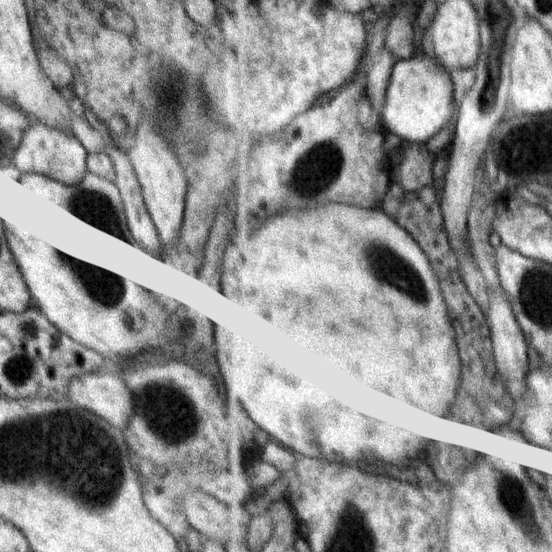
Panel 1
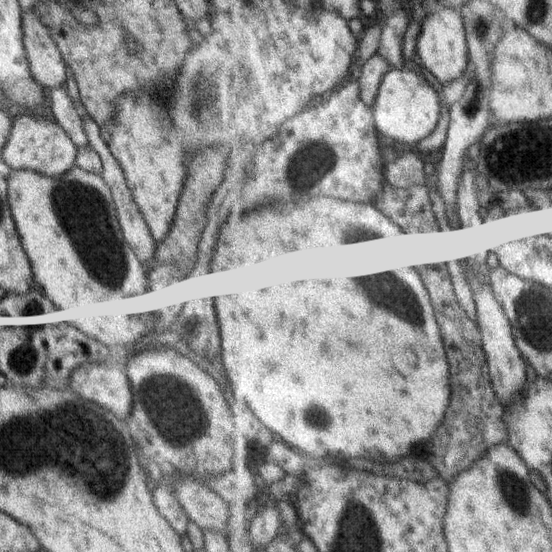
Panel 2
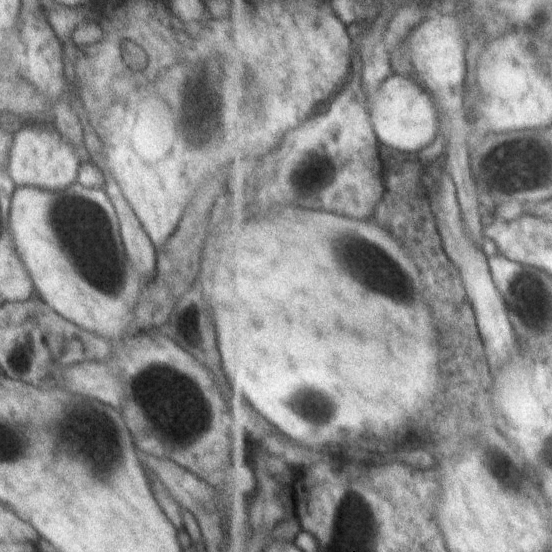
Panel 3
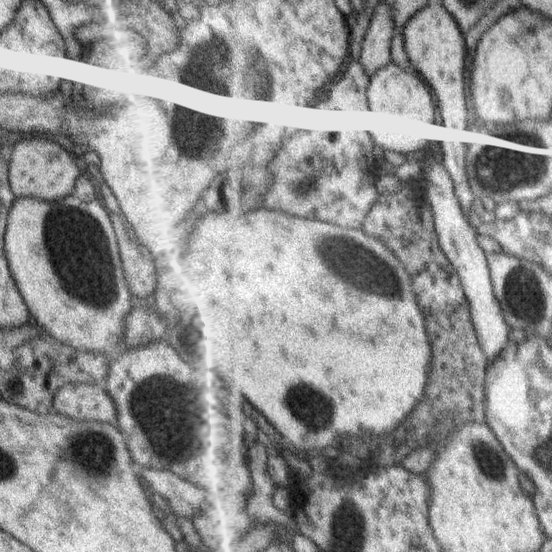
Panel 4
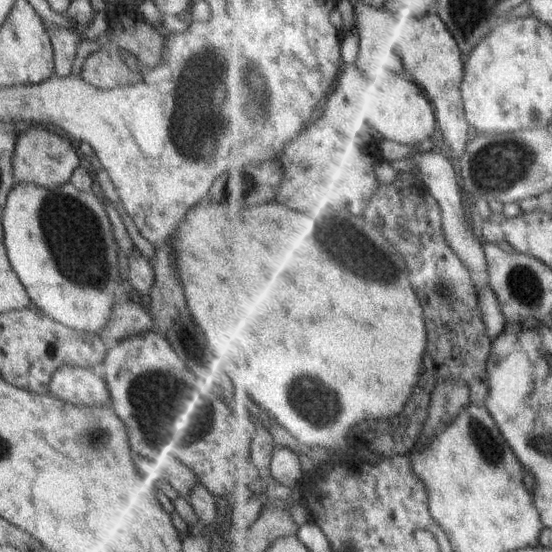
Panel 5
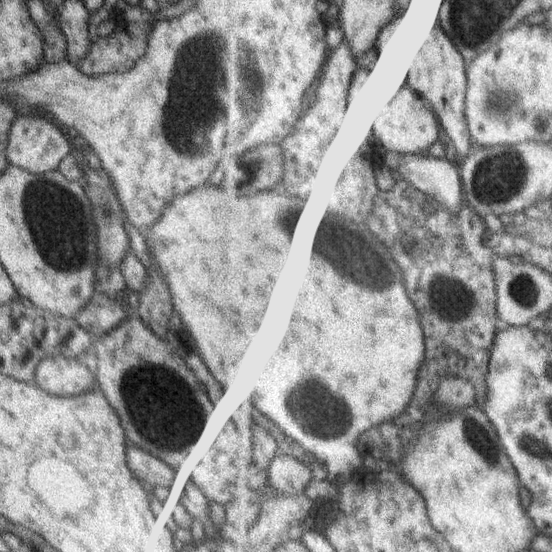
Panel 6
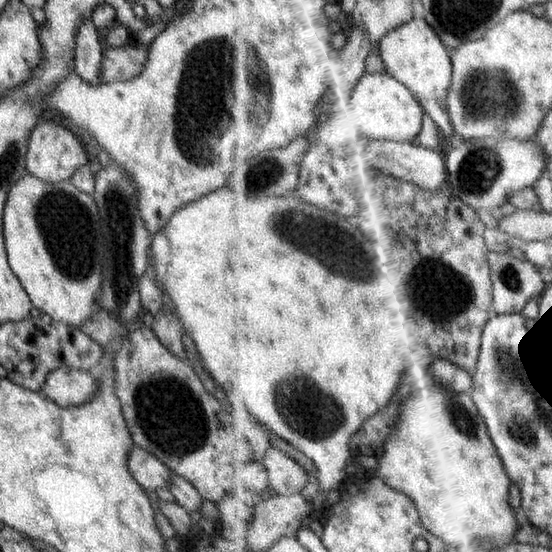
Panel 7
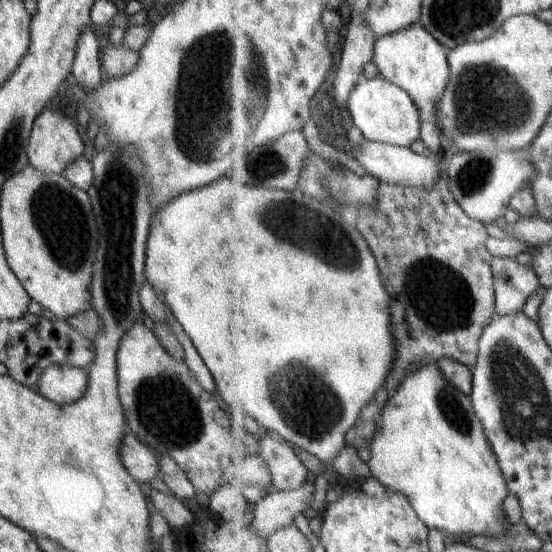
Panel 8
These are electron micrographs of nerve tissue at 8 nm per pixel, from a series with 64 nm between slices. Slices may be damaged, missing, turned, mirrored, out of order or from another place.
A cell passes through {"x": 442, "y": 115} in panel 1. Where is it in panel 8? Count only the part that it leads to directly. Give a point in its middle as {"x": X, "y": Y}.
{"x": 383, "y": 112}

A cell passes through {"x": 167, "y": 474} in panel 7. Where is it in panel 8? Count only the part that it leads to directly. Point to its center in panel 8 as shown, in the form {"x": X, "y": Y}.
{"x": 140, "y": 460}

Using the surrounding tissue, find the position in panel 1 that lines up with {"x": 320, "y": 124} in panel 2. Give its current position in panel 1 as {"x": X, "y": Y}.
{"x": 327, "y": 124}

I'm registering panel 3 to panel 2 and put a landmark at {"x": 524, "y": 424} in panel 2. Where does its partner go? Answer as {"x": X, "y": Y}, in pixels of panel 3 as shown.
{"x": 522, "y": 411}

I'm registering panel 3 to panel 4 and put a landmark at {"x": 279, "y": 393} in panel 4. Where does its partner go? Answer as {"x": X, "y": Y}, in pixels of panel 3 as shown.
{"x": 281, "y": 394}

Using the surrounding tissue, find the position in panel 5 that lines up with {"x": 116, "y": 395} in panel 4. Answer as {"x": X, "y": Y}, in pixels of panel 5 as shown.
{"x": 115, "y": 383}

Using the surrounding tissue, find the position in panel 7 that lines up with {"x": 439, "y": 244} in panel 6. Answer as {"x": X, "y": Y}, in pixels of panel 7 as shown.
{"x": 428, "y": 235}

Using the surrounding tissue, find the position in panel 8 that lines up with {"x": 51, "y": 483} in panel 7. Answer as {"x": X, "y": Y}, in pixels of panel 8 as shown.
{"x": 49, "y": 478}

